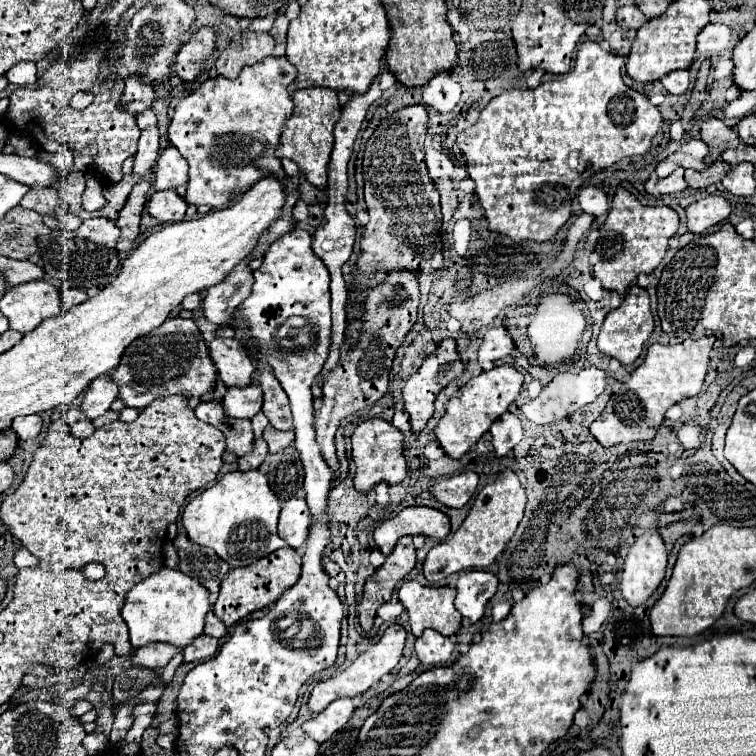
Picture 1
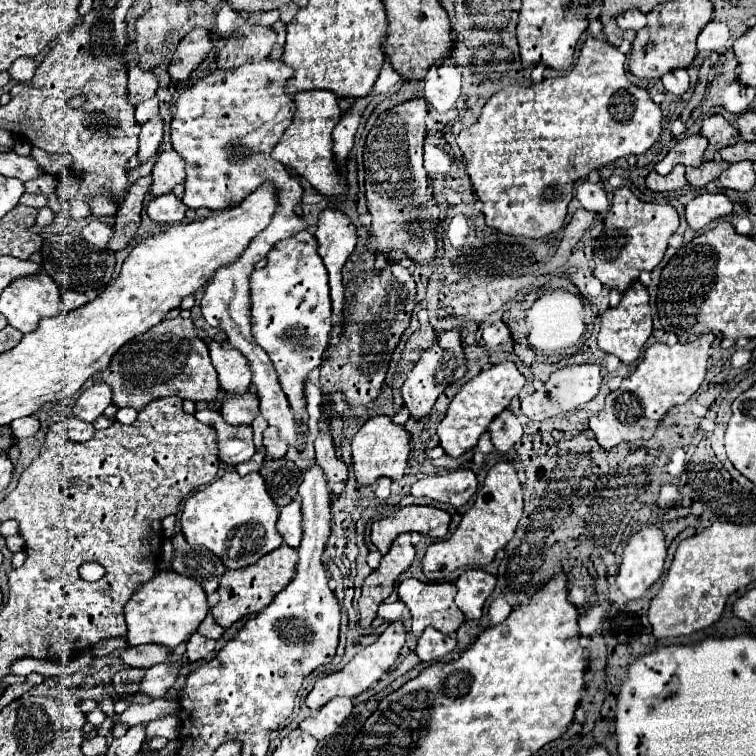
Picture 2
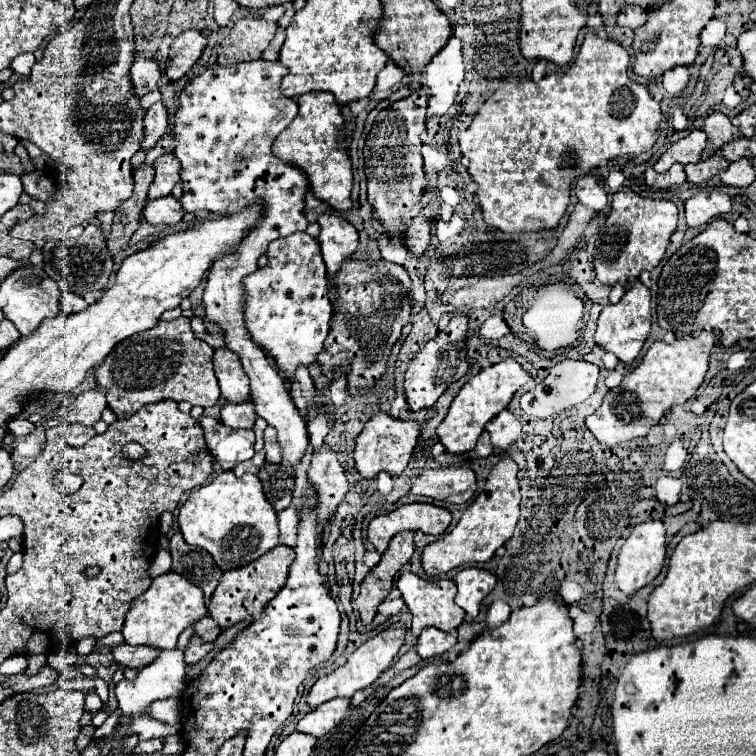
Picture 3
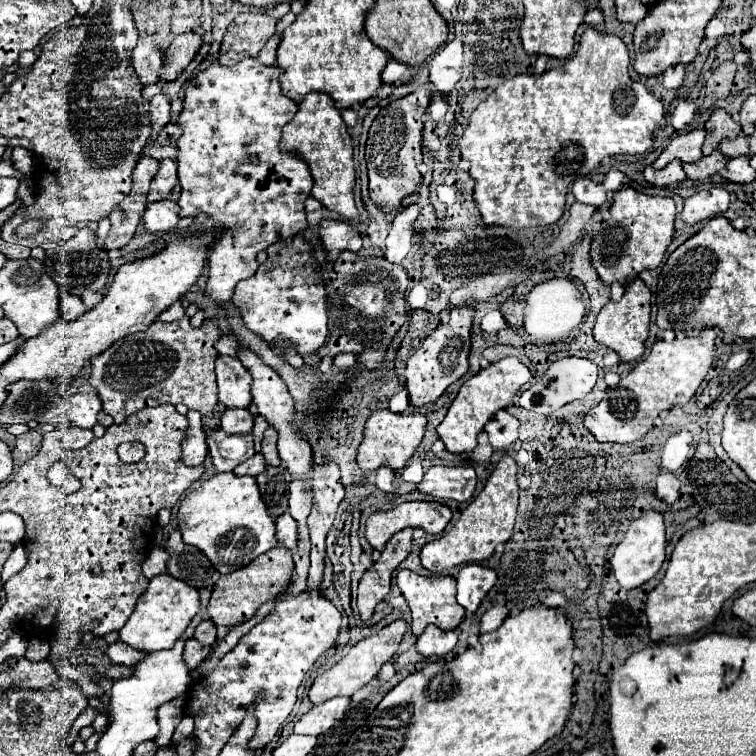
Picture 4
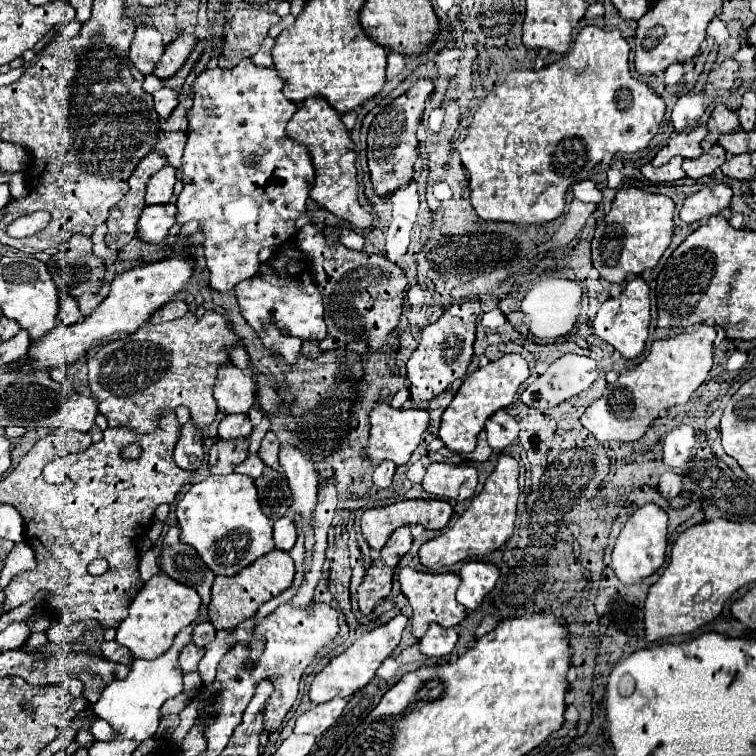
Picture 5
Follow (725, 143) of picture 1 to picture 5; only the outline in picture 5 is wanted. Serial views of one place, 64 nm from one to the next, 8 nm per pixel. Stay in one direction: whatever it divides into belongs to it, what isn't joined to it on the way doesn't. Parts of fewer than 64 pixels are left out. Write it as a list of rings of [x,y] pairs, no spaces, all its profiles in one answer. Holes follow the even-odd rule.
[[[716,104],[716,108],[712,110],[710,120],[708,120],[708,136],[702,140],[702,150],[706,152],[710,146],[714,146],[720,134],[736,132],[738,128],[740,128],[740,122],[738,122],[736,114],[730,108],[726,108],[724,104]]]

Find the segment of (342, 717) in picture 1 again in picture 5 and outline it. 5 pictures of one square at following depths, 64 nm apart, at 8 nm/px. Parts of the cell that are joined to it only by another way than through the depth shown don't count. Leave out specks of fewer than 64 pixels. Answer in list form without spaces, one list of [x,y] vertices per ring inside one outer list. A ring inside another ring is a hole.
[[[336,698],[330,702],[324,702],[320,706],[312,706],[308,712],[300,714],[294,726],[296,734],[312,734],[312,736],[320,736],[322,732],[326,732],[342,714],[346,706],[344,698]]]

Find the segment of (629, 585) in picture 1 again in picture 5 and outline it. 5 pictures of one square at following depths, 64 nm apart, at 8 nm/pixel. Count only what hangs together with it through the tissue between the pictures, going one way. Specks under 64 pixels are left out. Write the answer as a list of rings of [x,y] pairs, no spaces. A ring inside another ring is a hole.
[[[652,502],[636,508],[636,512],[626,520],[624,528],[620,530],[620,534],[616,538],[614,552],[612,552],[614,572],[624,584],[640,582],[642,578],[654,574],[664,564],[666,544],[668,544],[668,540],[666,540],[668,538],[666,522],[668,522],[668,514],[664,512],[664,508],[660,508]]]

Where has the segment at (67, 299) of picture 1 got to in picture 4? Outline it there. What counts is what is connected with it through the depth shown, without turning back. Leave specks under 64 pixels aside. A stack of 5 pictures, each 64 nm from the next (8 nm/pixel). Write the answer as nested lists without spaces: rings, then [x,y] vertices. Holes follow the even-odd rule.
[[[69,292],[60,294],[59,309],[64,320],[76,320],[78,316],[82,316],[86,312],[82,300],[78,296],[72,296]]]

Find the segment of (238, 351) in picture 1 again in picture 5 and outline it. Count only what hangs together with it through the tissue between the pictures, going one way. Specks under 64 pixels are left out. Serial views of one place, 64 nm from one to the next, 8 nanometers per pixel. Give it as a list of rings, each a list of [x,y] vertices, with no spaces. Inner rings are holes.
[[[236,366],[222,368],[214,386],[214,400],[224,414],[248,414],[254,404],[254,378]]]

